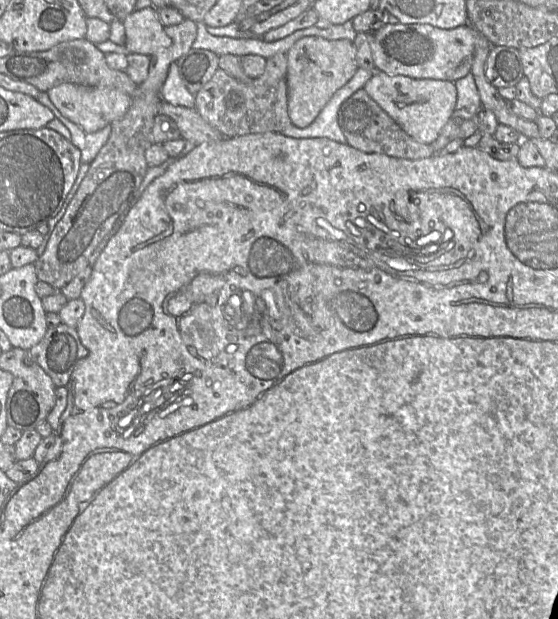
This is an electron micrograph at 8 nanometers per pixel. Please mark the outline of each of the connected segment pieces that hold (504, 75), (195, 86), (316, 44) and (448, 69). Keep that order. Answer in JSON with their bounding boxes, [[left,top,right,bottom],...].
[[485,46,523,88],[175,48,219,95],[286,36,359,128],[367,23,475,83]]

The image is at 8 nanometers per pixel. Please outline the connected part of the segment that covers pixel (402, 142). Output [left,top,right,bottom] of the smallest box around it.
[338,88,435,160]

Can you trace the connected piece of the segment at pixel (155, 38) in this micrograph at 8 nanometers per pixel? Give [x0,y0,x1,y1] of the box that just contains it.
[122,6,171,56]

